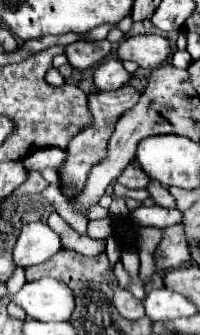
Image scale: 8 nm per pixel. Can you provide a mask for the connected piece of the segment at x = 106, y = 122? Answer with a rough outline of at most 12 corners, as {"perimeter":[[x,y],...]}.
{"perimeter":[[131,85],[89,95],[93,125],[67,147],[61,183],[75,197],[105,157],[113,125],[137,101]]}

